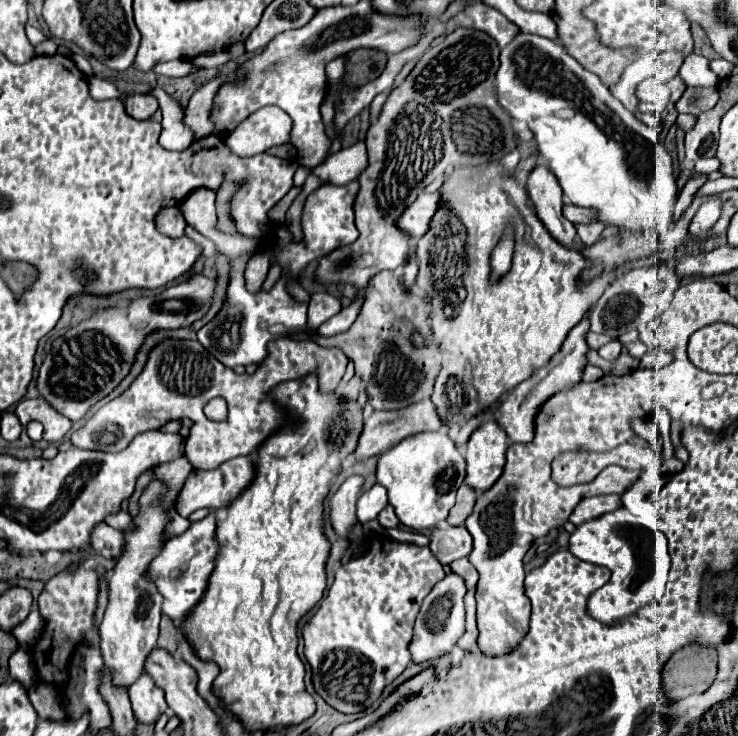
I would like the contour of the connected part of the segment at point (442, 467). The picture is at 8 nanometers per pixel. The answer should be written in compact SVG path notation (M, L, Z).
M426 432L408 436L394 448L380 454L376 476L378 484L388 490L388 504L394 506L400 524L414 532L428 532L434 530L440 520L448 518L456 490L466 478L466 462L448 434Z

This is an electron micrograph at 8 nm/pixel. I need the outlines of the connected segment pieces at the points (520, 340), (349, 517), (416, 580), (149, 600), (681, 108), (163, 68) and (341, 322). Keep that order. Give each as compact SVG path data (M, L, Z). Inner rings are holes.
M490 162L478 168L460 168L452 176L448 176L446 184L440 190L442 196L446 196L446 204L442 204L438 216L434 216L434 224L430 224L426 236L418 240L416 258L420 264L420 272L416 278L416 286L432 296L432 332L442 352L442 368L436 376L430 400L434 402L446 432L460 428L466 420L478 416L484 410L498 406L508 392L530 378L538 368L546 366L550 358L560 350L568 332L576 326L576 320L582 320L586 308L598 302L612 276L622 274L630 268L660 262L658 256L642 258L636 262L628 262L616 272L598 276L586 284L578 284L578 274L590 262L580 252L562 248L542 228L542 222L534 218L534 212L528 206L526 190L518 186L516 180L506 180L502 172L508 170L504 170L496 162ZM506 224L514 224L516 230L512 270L496 284L490 284L490 252L492 246L498 244L498 236L502 236L502 228L506 228Z
M350 476L342 482L342 486L326 498L328 502L328 524L334 528L336 536L348 540L348 532L354 524L358 524L356 518L356 500L360 496L360 488L364 484L362 476Z
M390 538L372 542L366 554L342 564L336 570L336 580L328 590L328 596L320 600L318 612L310 618L302 632L304 656L312 666L312 682L326 704L342 714L356 714L368 710L382 696L384 686L398 678L408 666L410 652L406 652L406 644L410 644L414 620L424 598L444 576L444 568L438 560L434 560L430 548L400 544Z
M162 482L150 484L146 492L142 494L142 508L140 514L134 518L136 530L126 532L126 548L120 556L112 576L110 576L110 600L104 612L104 620L100 624L100 650L104 666L112 674L112 684L116 688L130 688L142 674L144 674L144 662L150 656L150 652L156 648L158 640L158 624L160 624L160 606L162 596L154 588L154 584L146 578L146 568L154 556L162 550L162 532L166 526L166 510L158 506L158 498L166 492L166 486Z
M686 88L680 100L676 102L676 110L684 114L698 116L710 110L718 102L718 88Z
M184 60L162 62L162 64L156 64L156 66L154 66L154 72L156 72L156 74L162 74L162 76L172 76L172 78L192 74L192 72L196 72L196 70L198 70L198 68L190 68L190 64L188 64L188 62L184 62Z
M354 298L350 308L342 308L342 312L338 312L336 318L330 318L328 322L324 322L320 328L316 328L316 332L320 336L334 336L338 332L348 330L352 326L352 322L356 320L360 308L362 308L362 298Z

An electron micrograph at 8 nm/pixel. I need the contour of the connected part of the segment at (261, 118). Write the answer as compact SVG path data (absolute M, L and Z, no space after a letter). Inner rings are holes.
M264 106L242 120L228 136L226 142L238 156L252 156L266 152L272 146L290 144L292 120L278 106Z

